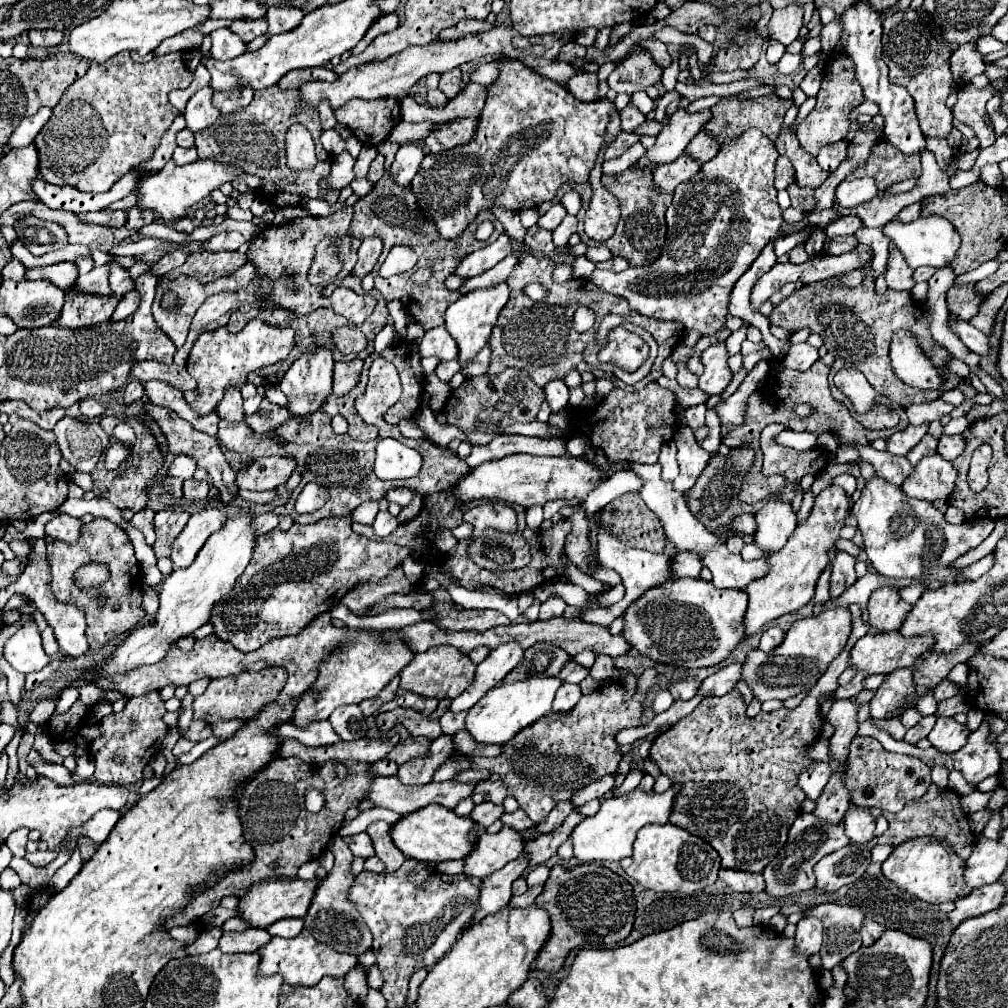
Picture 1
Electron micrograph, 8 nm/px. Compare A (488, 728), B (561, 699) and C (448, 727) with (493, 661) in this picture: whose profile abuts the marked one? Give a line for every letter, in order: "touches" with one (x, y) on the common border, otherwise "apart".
A: touches (484, 695)
B: apart
C: touches (457, 711)

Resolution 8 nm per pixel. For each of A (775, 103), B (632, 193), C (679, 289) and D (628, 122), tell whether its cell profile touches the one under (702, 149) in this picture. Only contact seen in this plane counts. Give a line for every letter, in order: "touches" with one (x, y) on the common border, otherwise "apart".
A: touches (713, 136)
B: apart
C: touches (714, 156)
D: apart

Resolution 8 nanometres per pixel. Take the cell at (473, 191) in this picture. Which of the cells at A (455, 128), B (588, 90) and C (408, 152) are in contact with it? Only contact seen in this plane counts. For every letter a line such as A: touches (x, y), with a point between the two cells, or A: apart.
A: touches (457, 145)
B: touches (579, 97)
C: touches (417, 169)

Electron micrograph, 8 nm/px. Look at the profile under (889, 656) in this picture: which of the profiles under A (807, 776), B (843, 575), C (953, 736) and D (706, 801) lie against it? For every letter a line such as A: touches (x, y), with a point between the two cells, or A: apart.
A: apart
B: apart
C: apart
D: touches (852, 648)

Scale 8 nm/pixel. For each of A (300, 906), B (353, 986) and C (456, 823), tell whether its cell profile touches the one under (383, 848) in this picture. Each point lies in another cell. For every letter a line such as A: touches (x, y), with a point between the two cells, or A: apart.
A: apart
B: apart
C: touches (394, 843)

